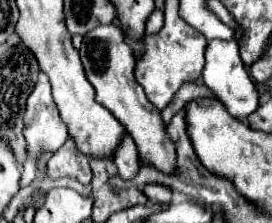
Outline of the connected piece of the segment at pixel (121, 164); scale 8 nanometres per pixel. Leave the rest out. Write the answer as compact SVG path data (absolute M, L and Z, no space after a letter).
M125 134L121 146L117 148L113 162L115 162L115 166L119 170L119 176L123 180L133 180L137 176L137 170L139 170L137 148L135 148L135 142L133 142L133 138L129 134Z

